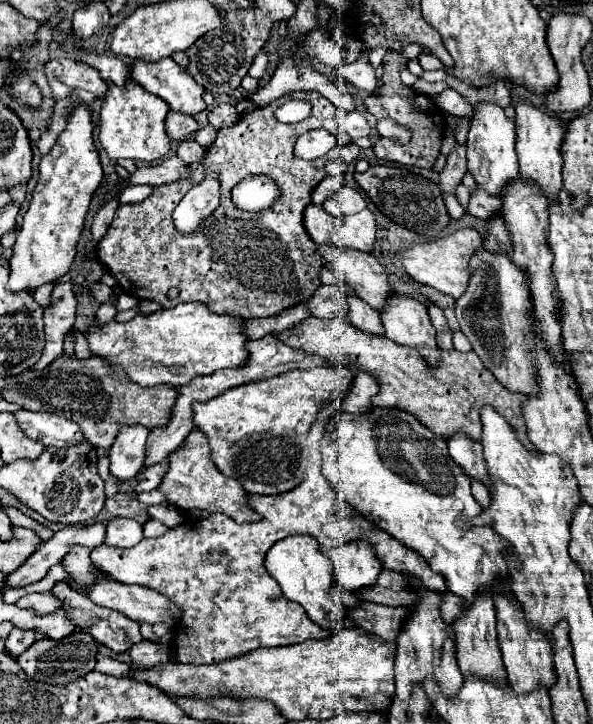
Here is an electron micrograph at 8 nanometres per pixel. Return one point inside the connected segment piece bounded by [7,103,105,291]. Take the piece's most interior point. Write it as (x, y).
(70, 172)

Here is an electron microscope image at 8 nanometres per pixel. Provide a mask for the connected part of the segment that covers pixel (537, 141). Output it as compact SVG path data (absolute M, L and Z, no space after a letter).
M519 99L515 105L515 123L517 123L517 155L519 155L519 173L545 189L549 201L553 201L561 191L561 143L565 137L565 121L551 117L545 111L537 109L529 99Z

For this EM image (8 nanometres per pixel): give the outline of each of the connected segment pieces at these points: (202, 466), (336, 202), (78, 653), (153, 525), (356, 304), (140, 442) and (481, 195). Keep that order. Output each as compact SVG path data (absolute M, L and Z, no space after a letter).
M191 431L185 437L185 445L173 451L169 457L169 467L163 475L163 483L157 487L165 499L181 509L201 509L209 513L225 513L237 523L257 521L257 513L245 507L245 489L241 489L239 481L231 481L229 477L221 475L219 469L211 461L211 447L207 443L207 437L201 431Z
M341 185L335 193L331 193L323 207L333 215L333 217L343 217L349 213L357 213L361 209L365 209L365 199L359 195L359 191L355 191L349 185Z
M77 631L73 633L73 637L63 637L61 641L49 641L49 637L43 637L35 641L25 653L21 653L17 661L29 677L51 683L51 685L59 685L59 683L73 681L79 675L93 671L95 661L97 661L95 655L97 655L97 641L87 631Z
M149 519L149 521L143 525L143 531L145 531L145 537L161 537L161 535L167 531L167 527L165 527L163 523L159 523L159 521Z
M349 295L347 297L347 305L349 305L349 321L367 331L367 333L383 333L383 325L381 325L381 317L379 317L379 311L373 309L369 303L361 301L357 295Z
M125 425L109 449L109 471L119 479L131 479L145 461L145 441L149 429L143 425Z
M477 185L471 191L469 197L469 205L467 205L467 213L479 219L489 219L493 213L499 213L501 209L501 201L489 193L485 193L485 189L481 189L481 185Z

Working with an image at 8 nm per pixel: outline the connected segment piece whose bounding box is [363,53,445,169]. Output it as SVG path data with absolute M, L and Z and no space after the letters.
M389 53L389 55L385 55L383 63L385 63L385 71L379 79L379 85L377 85L377 91L375 91L377 94L370 95L363 103L377 119L393 119L399 125L409 127L411 129L411 141L407 145L401 145L401 143L395 143L393 139L381 137L377 141L377 145L373 147L373 151L379 159L389 159L389 161L397 161L401 165L417 165L417 167L431 169L435 165L435 159L437 159L439 149L441 149L441 139L443 139L443 133L445 133L445 129L441 129L441 127L445 123L445 115L443 115L441 109L439 109L439 115L437 115L437 107L427 95L413 93L399 81L399 71L403 67L407 67L405 57L401 57L397 53Z

